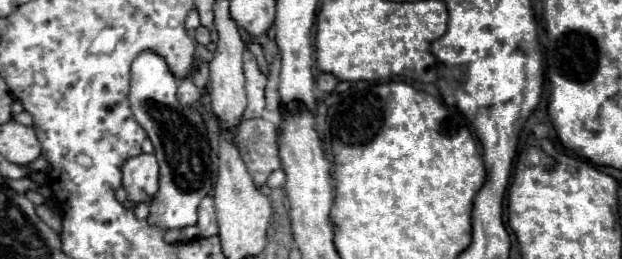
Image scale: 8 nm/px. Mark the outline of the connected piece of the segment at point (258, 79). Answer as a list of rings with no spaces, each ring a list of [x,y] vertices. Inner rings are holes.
[[[250,50],[244,52],[244,76],[246,76],[246,94],[248,94],[248,108],[244,110],[242,118],[260,118],[266,106],[264,100],[264,88],[268,76],[258,68],[256,58],[252,56]]]

